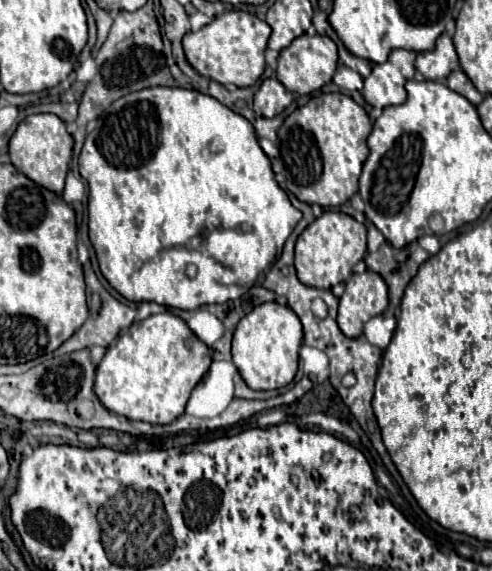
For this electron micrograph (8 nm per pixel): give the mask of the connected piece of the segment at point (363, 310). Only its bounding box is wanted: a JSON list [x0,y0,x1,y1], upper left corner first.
[338,271,388,339]

